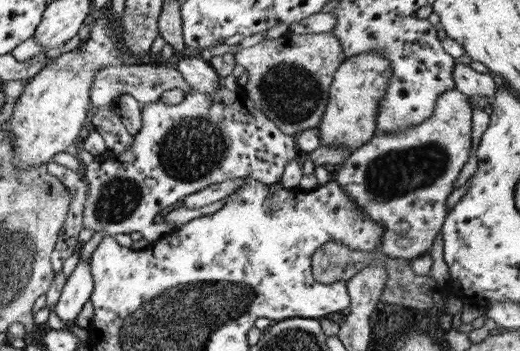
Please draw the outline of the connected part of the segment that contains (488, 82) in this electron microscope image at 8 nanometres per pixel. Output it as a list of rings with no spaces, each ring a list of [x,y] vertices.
[[[465,58],[456,59],[454,63],[453,77],[455,90],[459,90],[467,97],[493,97],[497,83],[491,74],[471,64]]]

